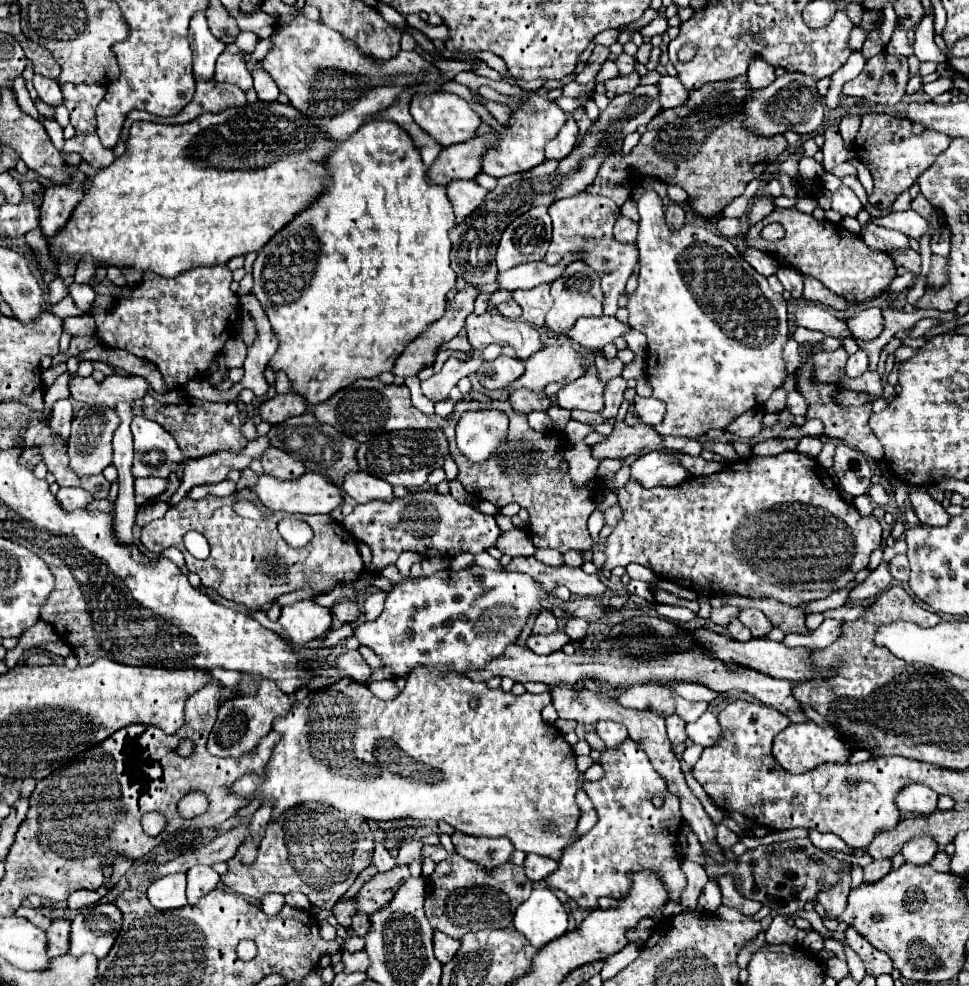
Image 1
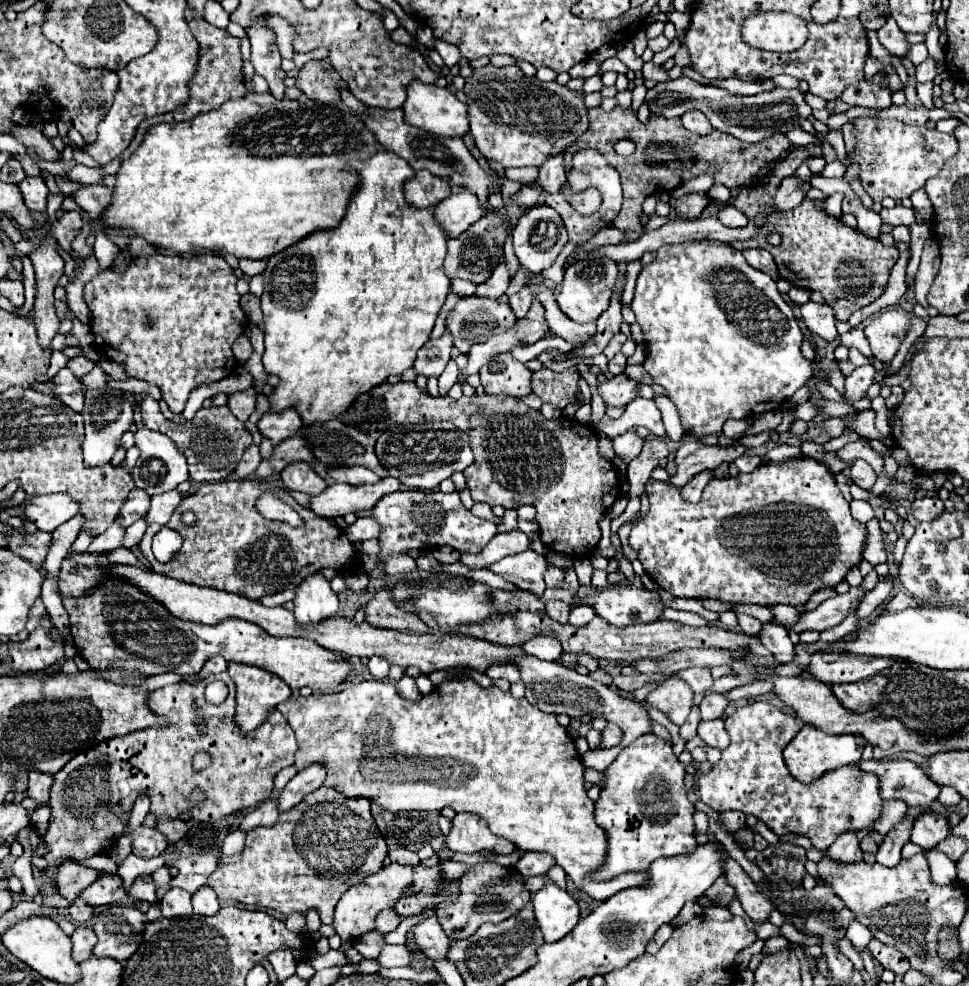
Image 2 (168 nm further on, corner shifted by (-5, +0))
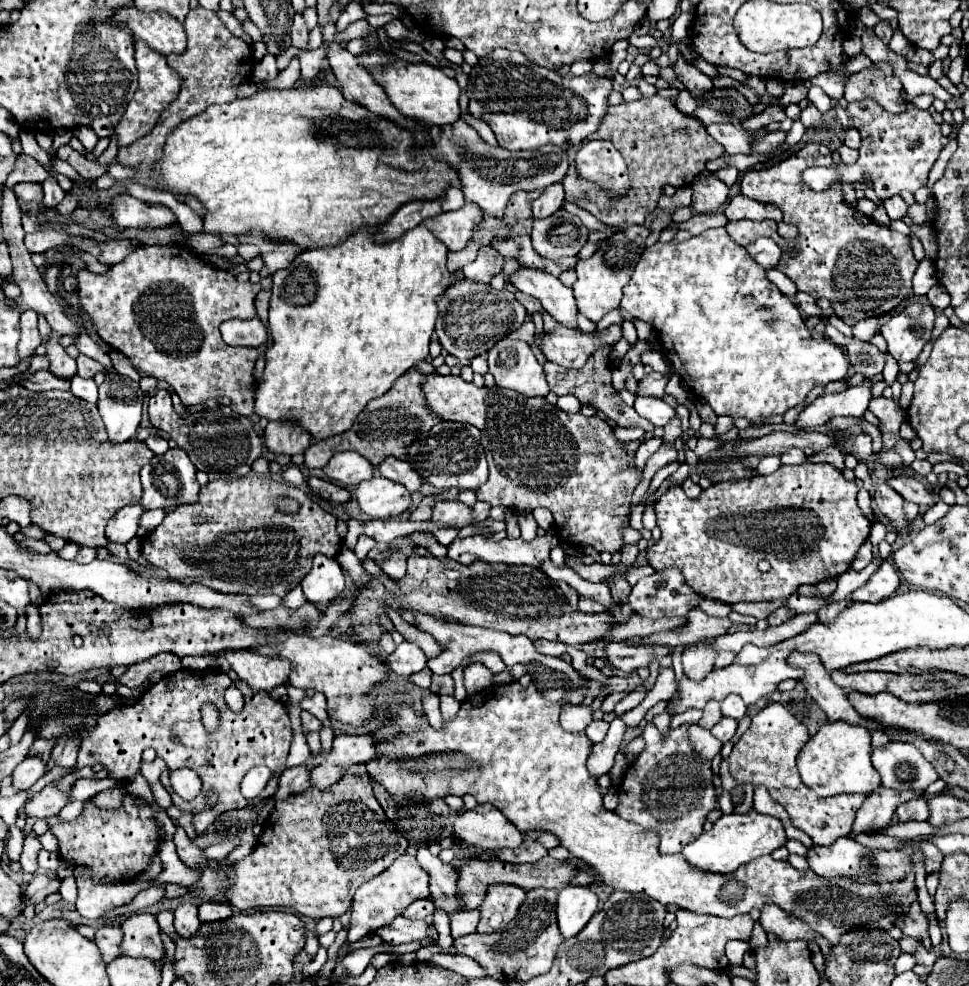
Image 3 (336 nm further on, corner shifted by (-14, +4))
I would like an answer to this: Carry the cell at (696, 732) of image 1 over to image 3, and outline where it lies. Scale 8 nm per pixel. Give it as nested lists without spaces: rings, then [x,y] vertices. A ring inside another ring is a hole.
[[[721,717],[721,721],[711,729],[711,733],[721,741],[721,743],[727,743],[737,731],[737,721],[735,719],[729,719],[729,717]]]

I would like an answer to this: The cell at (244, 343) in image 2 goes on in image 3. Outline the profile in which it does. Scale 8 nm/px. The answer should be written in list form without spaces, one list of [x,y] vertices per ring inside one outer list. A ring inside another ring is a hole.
[[[259,317],[241,321],[241,319],[231,319],[221,323],[221,335],[223,341],[229,345],[243,345],[243,347],[261,347],[267,341],[267,329],[259,321]]]

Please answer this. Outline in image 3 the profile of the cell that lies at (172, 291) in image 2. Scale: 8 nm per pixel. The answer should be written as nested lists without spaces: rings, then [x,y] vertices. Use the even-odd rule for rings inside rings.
[[[139,245],[121,263],[111,265],[105,275],[95,275],[87,269],[81,269],[77,281],[77,295],[81,299],[81,305],[93,317],[101,339],[129,357],[135,369],[157,377],[159,381],[167,381],[185,407],[195,407],[213,397],[229,397],[233,411],[239,411],[239,415],[247,417],[253,413],[253,367],[259,351],[227,345],[221,339],[219,325],[227,319],[253,319],[253,301],[261,289],[259,285],[239,283],[233,273],[213,269],[191,251],[177,245]]]

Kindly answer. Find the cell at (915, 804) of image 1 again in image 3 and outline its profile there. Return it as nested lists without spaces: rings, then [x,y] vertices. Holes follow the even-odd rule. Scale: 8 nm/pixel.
[[[891,741],[873,751],[873,767],[887,789],[923,791],[937,781],[937,771],[913,743]]]

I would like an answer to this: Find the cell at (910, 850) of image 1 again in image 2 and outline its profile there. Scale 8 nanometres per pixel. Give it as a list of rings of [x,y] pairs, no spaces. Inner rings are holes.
[[[922,813],[914,821],[912,829],[912,843],[920,845],[924,851],[930,851],[936,847],[942,839],[950,835],[950,821],[944,815],[938,813]]]

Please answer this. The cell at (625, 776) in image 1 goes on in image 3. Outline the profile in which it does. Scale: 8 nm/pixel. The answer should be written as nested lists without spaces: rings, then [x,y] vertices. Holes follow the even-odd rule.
[[[647,723],[643,739],[645,749],[635,763],[629,765],[623,777],[615,813],[641,827],[655,829],[659,835],[659,853],[679,853],[703,833],[707,813],[717,805],[715,793],[707,793],[707,787],[713,783],[713,771],[711,765],[701,761],[693,751],[687,737],[687,725],[669,729],[669,733],[663,735],[653,723]]]

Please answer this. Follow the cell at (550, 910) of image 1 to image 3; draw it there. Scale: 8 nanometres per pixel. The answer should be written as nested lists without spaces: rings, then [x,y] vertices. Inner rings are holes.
[[[567,885],[557,895],[557,923],[563,937],[575,937],[597,911],[597,895],[587,887]]]

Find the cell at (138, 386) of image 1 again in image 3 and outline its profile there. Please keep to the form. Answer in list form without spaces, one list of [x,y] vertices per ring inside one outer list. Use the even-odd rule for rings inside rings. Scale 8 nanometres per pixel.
[[[37,371],[35,375],[31,375],[29,379],[21,381],[23,387],[31,389],[31,391],[47,391],[47,389],[59,389],[59,391],[69,391],[71,387],[71,379],[63,379],[53,375],[51,371]]]

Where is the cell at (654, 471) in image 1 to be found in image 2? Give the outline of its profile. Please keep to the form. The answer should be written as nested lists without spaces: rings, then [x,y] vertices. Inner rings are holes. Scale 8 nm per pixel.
[[[696,439],[684,441],[676,455],[678,487],[684,487],[694,475],[698,475],[698,471],[716,469],[722,463],[732,463],[746,451],[748,451],[748,447],[738,445],[738,443],[734,443],[734,445],[720,445],[720,443],[704,445]]]

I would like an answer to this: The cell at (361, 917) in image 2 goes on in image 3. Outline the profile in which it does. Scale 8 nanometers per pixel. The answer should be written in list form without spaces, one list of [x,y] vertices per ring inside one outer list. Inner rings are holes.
[[[411,855],[397,857],[389,869],[385,869],[383,873],[379,873],[373,879],[369,879],[367,883],[363,883],[357,889],[357,893],[353,897],[353,905],[351,905],[347,941],[353,943],[353,941],[359,941],[359,939],[371,935],[373,931],[377,931],[377,929],[385,927],[387,923],[391,923],[415,899],[429,897],[427,881],[429,881],[427,873],[419,867],[415,857],[411,857]]]

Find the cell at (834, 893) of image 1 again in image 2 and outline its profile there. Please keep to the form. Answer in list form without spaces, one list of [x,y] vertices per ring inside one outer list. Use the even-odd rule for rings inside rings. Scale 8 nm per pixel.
[[[846,831],[846,835],[840,835],[826,851],[826,855],[830,859],[838,859],[840,863],[860,863],[862,849],[858,841],[858,831]]]

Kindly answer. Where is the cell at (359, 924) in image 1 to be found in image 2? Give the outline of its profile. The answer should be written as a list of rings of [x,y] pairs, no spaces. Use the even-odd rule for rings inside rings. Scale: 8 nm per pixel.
[[[384,909],[378,917],[376,917],[376,931],[380,933],[390,933],[400,925],[402,917],[394,911],[394,909]]]

